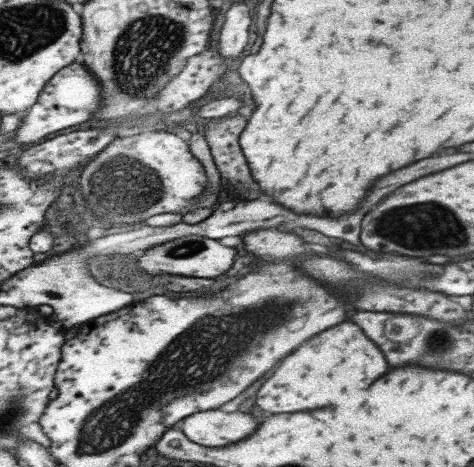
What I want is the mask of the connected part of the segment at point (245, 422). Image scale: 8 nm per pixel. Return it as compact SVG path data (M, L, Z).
M205 410L187 416L175 424L183 430L183 434L205 448L225 448L229 444L237 444L249 434L255 432L259 420L245 412L221 412L221 410Z

